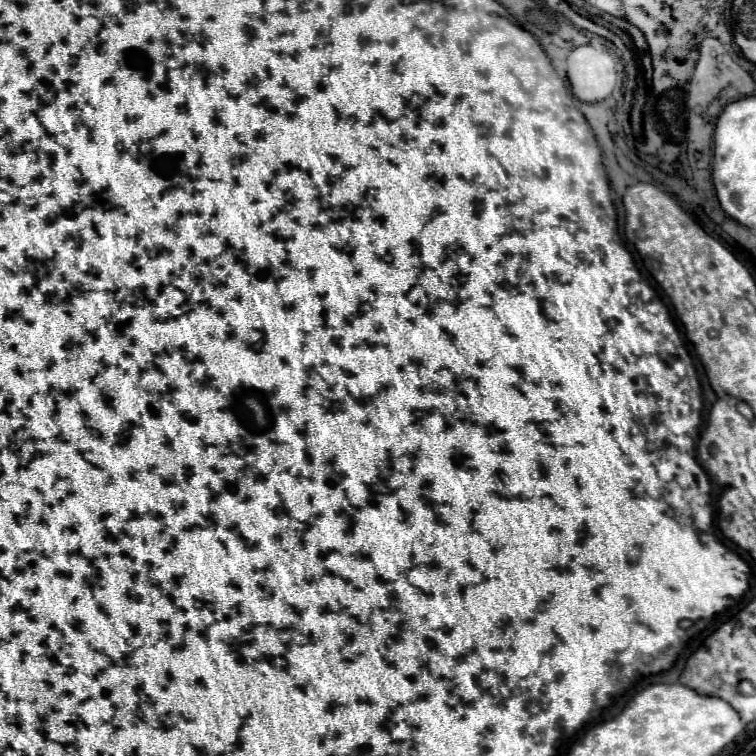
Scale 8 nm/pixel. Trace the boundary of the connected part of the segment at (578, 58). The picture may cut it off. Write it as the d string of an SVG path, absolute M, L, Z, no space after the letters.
M578 46L568 56L568 80L578 100L606 100L618 80L614 58L604 48Z

